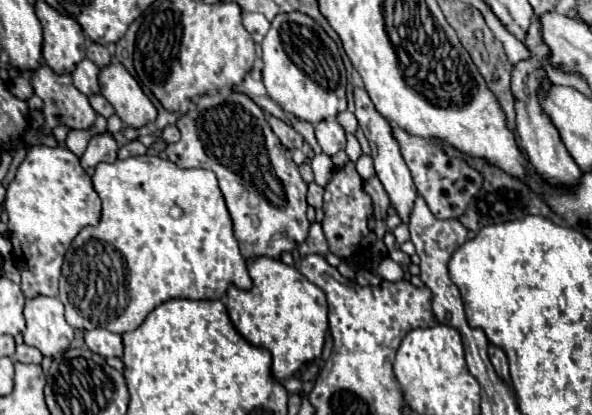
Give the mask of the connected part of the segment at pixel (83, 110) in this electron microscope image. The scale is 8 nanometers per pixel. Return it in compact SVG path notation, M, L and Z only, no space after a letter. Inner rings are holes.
M42 63L40 69L32 73L30 81L32 81L34 93L44 101L44 109L42 111L44 111L44 117L46 117L46 125L40 129L42 133L50 133L56 125L66 125L70 129L90 129L90 127L94 127L96 111L90 107L88 97L82 95L74 87L70 75L58 75L48 65Z

